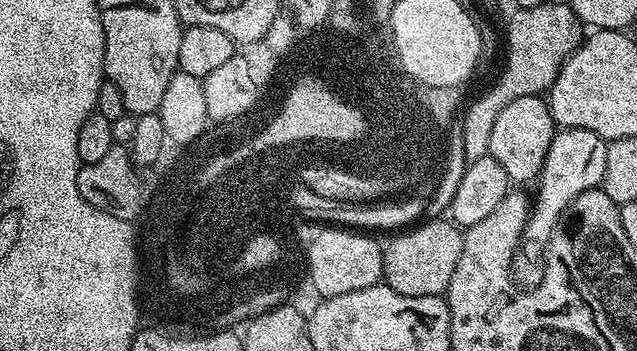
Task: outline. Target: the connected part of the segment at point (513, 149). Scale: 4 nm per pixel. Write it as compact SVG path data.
M538 94L517 96L513 104L505 104L505 108L501 108L501 113L497 115L497 121L489 132L488 155L493 160L497 160L501 168L505 168L508 183L534 183L545 164L545 156L549 156L549 146L553 144L556 129L546 97Z

